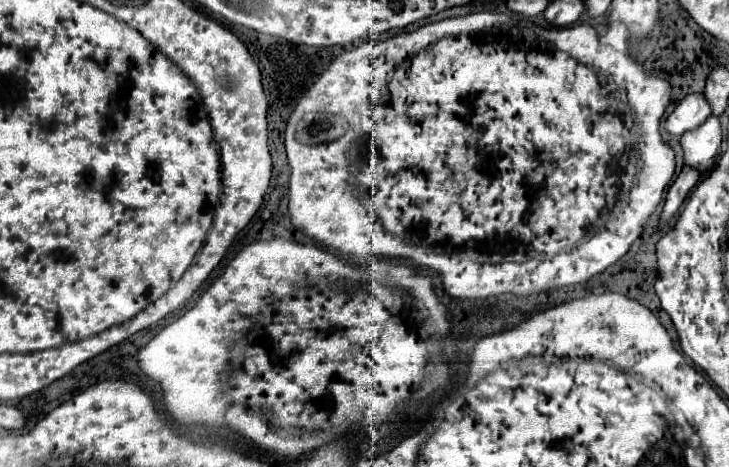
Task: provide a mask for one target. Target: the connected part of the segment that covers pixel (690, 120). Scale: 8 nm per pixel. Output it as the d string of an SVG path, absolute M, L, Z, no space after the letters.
M688 95L666 119L664 129L670 137L680 139L686 131L700 127L710 117L710 107L706 105L704 95Z

